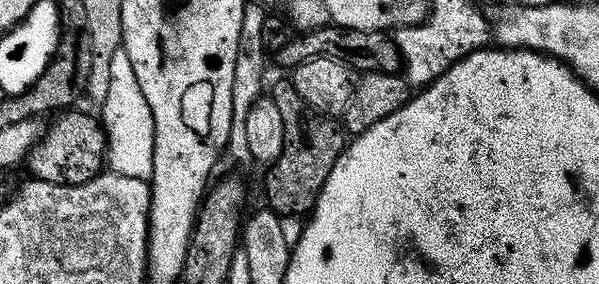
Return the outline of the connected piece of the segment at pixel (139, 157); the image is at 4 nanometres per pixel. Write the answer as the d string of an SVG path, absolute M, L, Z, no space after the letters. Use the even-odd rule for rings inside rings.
M122 50L114 54L110 62L110 91L102 102L104 135L108 138L106 164L111 171L138 178L151 177L152 155L154 154L154 122L146 98L142 98L142 86L134 78L134 66L130 66L130 54Z

